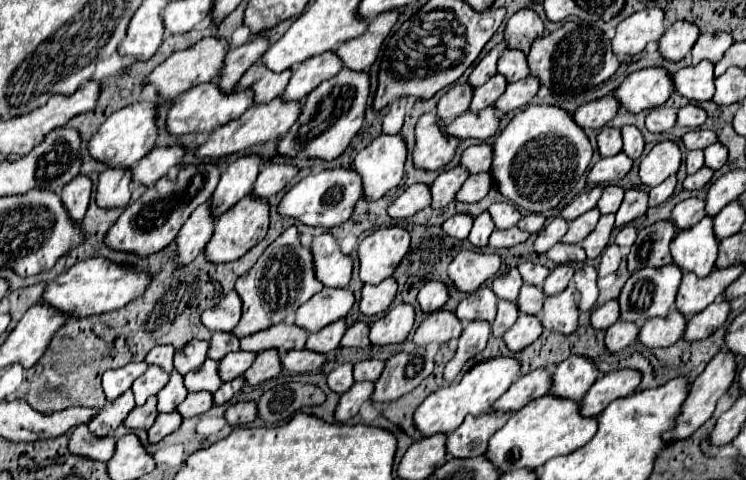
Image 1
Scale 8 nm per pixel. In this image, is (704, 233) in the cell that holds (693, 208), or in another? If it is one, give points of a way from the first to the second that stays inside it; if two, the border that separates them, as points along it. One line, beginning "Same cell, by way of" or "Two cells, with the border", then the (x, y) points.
Two cells, with the border (679, 230), (689, 229), (690, 227), (696, 225), (698, 221), (701, 221), (705, 216), (707, 216)

